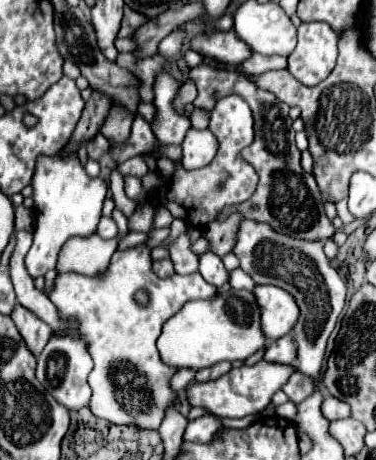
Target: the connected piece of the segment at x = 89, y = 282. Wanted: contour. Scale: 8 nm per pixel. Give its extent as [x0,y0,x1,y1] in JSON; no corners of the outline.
[48,244,216,430]

